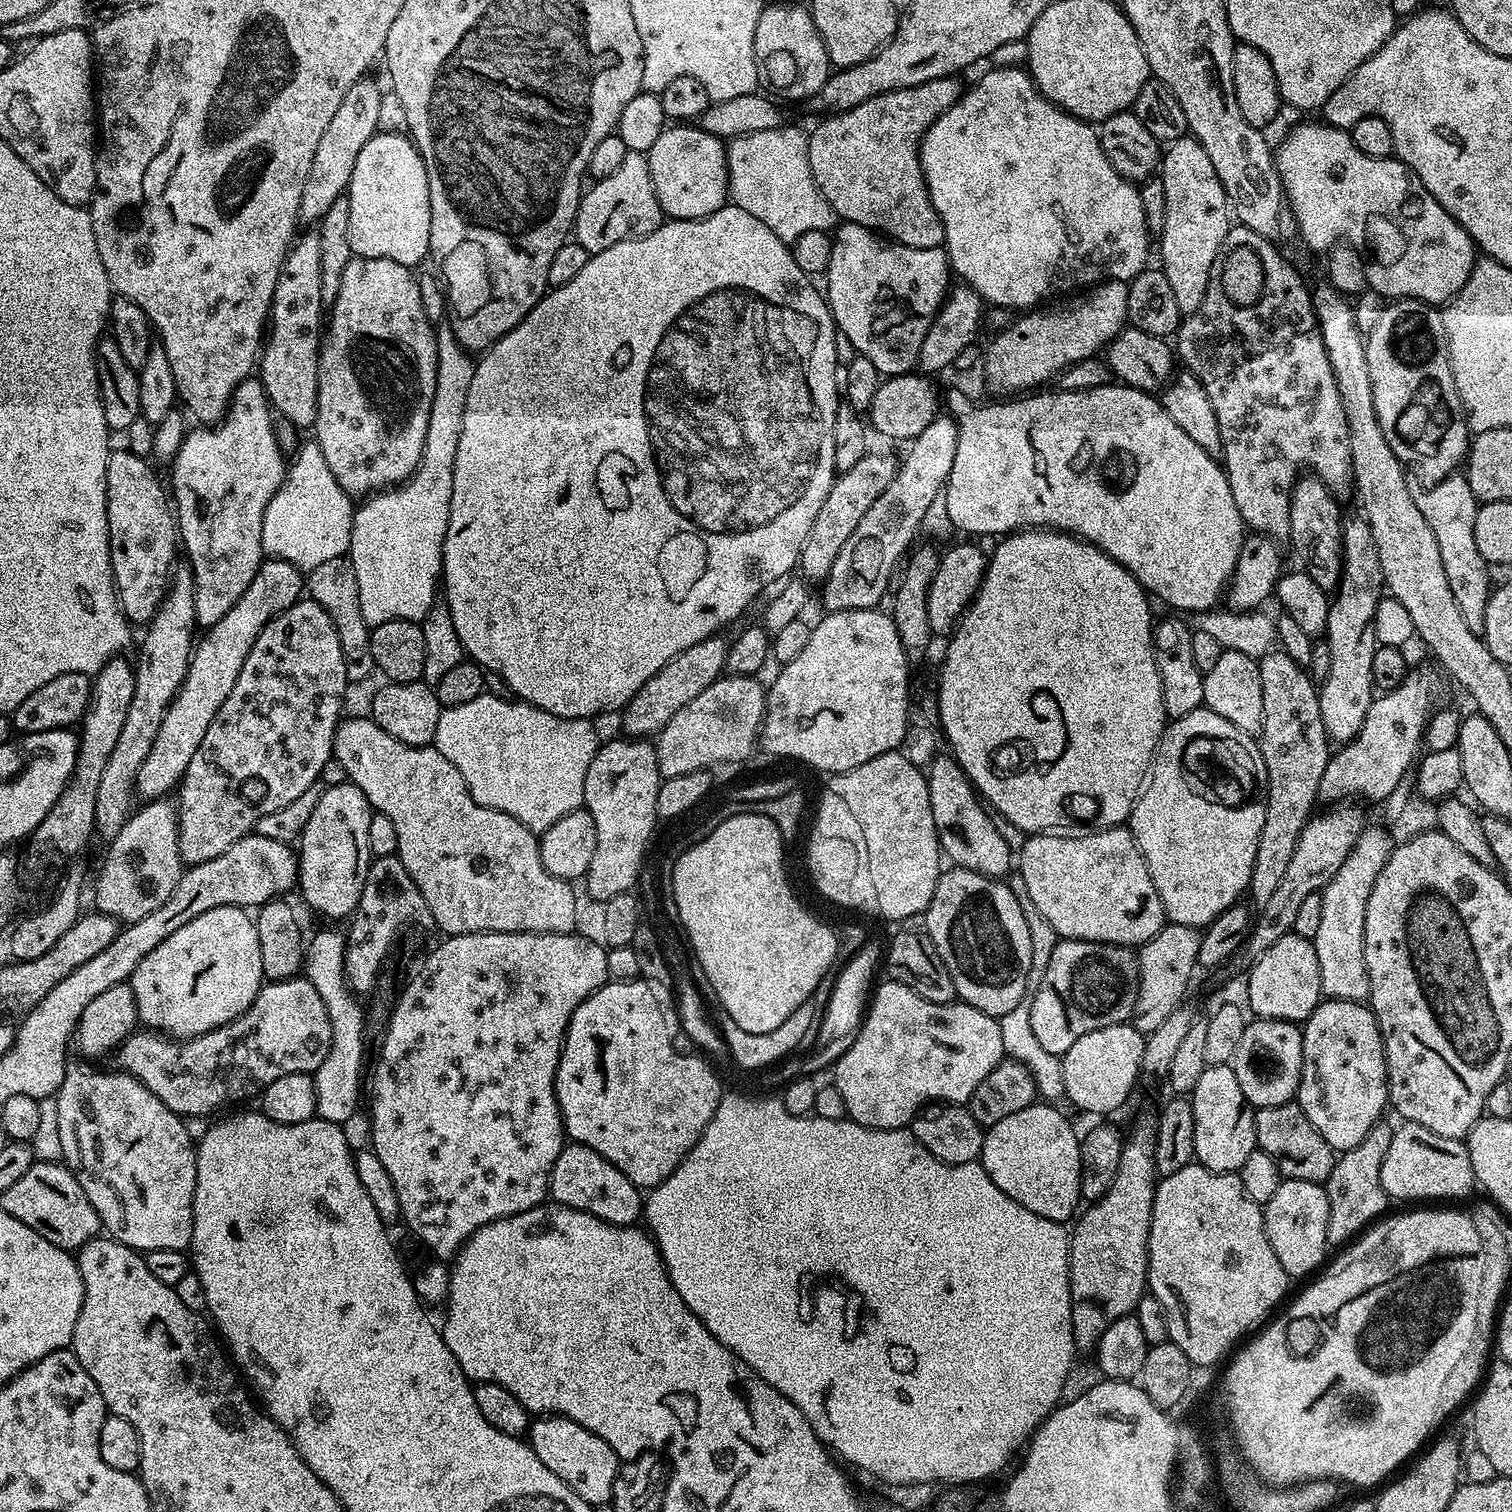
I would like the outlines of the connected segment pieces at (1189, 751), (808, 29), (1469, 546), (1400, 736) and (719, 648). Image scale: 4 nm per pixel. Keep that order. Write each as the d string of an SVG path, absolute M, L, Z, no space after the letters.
M1202 706L1165 727L1150 775L1126 824L1144 855L1154 890L1158 890L1165 917L1171 923L1203 929L1247 893L1258 834L1262 834L1262 822L1266 822L1267 801L1266 762L1259 743L1242 734L1238 726Z
M769 3L760 12L758 26L754 30L754 50L756 51L756 65L760 68L760 84L773 97L785 96L788 100L807 101L815 94L830 75L830 65L826 46L814 26L814 18L807 7L800 4L771 4Z
M1464 474L1447 476L1445 480L1431 485L1427 491L1425 496L1419 497L1420 509L1422 518L1426 518L1426 522L1430 522L1430 530L1434 530L1438 551L1442 554L1442 566L1446 566L1446 582L1450 582L1454 602L1458 602L1458 610L1462 610L1462 618L1466 618L1468 629L1477 634L1483 633L1484 611L1494 580L1488 577L1490 565L1482 558L1482 554L1478 554L1478 546L1474 543L1477 498L1470 490L1470 482Z
M1409 671L1394 690L1377 695L1370 710L1366 710L1362 730L1358 730L1353 740L1337 747L1329 755L1322 774L1319 799L1328 800L1324 802L1348 802L1353 798L1357 801L1387 801L1417 759L1416 747L1421 747L1424 725L1428 723L1433 706L1432 684L1424 672Z
M717 634L690 646L690 650L682 650L682 654L675 656L669 664L662 666L638 694L623 709L624 728L629 737L632 738L652 738L659 734L666 722L686 706L686 702L691 702L693 698L698 698L706 686L710 686L714 681L720 679L728 663L729 641L723 635Z

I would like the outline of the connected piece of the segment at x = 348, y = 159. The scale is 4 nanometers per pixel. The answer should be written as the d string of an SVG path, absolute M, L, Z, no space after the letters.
M371 78L354 82L354 86L346 90L346 98L342 98L342 106L338 106L334 118L330 118L322 139L318 142L314 162L310 162L310 174L302 188L301 221L321 221L334 200L347 193L354 162L358 162L358 154L362 154L362 146L366 146L366 142L370 142L370 138L377 135L381 103L382 88L379 88Z

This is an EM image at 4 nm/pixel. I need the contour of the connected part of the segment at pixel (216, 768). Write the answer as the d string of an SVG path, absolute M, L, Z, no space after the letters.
M301 598L266 625L254 646L250 646L246 662L242 662L234 690L230 690L218 714L214 714L214 722L206 726L202 746L194 750L194 758L190 758L190 766L186 766L180 779L176 825L180 859L185 865L210 862L210 858L226 854L234 842L255 829L263 816L290 806L323 777L324 767L333 759L332 738L342 719L340 711L348 687L338 630L334 630L334 622L330 622L330 616L318 602Z

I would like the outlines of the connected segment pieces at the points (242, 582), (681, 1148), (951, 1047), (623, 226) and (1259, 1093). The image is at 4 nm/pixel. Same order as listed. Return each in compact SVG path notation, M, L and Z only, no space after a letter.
M259 378L243 380L234 390L220 422L211 426L196 426L193 432L191 429L185 435L178 454L170 461L170 500L174 505L178 540L183 555L184 552L188 555L185 556L187 564L192 567L196 623L204 630L212 628L214 622L222 622L230 606L234 606L234 602L246 594L246 586L254 582L254 574L258 574L265 559L262 518L266 514L266 506L270 506L270 498L274 498L274 494L284 484L286 475L285 453L276 438L271 415L268 395Z
M643 978L634 980L612 980L604 984L597 992L590 994L574 1010L564 1035L564 1045L560 1051L560 1061L556 1071L556 1101L560 1107L560 1116L564 1119L564 1131L569 1141L590 1146L590 1150L598 1150L606 1162L618 1166L630 1182L634 1182L641 1190L657 1188L686 1158L688 1151L702 1138L710 1118L714 1118L714 1110L718 1110L718 1102L722 1095L720 1080L712 1073L712 1068L707 1064L707 1059L699 1060L696 1056L675 1056L672 1052L664 1052L664 1004L655 987Z
M888 978L885 981L885 984L880 989L877 987L871 993L870 1003L866 1008L866 1015L863 1017L858 1031L853 1035L851 1046L836 1059L834 1065L834 1071L836 1071L834 1083L838 1094L842 1094L842 1099L846 1102L847 1119L867 1128L904 1128L911 1125L912 1119L916 1116L917 1112L929 1102L967 1105L976 1087L1005 1059L1006 1055L1002 1046L1001 1031L999 1030L999 1019L995 1016L988 1016L977 1008L971 1008L969 1004L963 1002L935 1004L926 998L922 998L914 990L910 990L910 986L900 984L897 980Z
M630 152L622 158L622 166L614 174L595 181L593 188L583 193L576 211L574 240L590 254L595 254L614 246L623 240L633 240L645 236L659 228L665 219L660 209L658 194L654 194L654 182L650 178L648 157L642 152Z
M1256 1018L1248 1023L1246 1030L1242 1030L1242 1038L1238 1041L1238 1050L1234 1050L1230 1066L1238 1078L1238 1086L1242 1086L1242 1094L1247 1098L1253 1109L1293 1103L1302 1074L1303 1037L1303 1031L1291 1020L1262 1020Z

